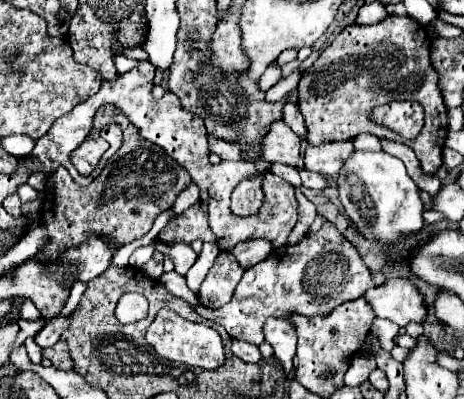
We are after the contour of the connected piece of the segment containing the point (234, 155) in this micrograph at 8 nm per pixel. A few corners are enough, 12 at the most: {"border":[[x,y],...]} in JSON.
{"border":[[209,138],[209,150],[223,160],[241,160],[241,146]]}

